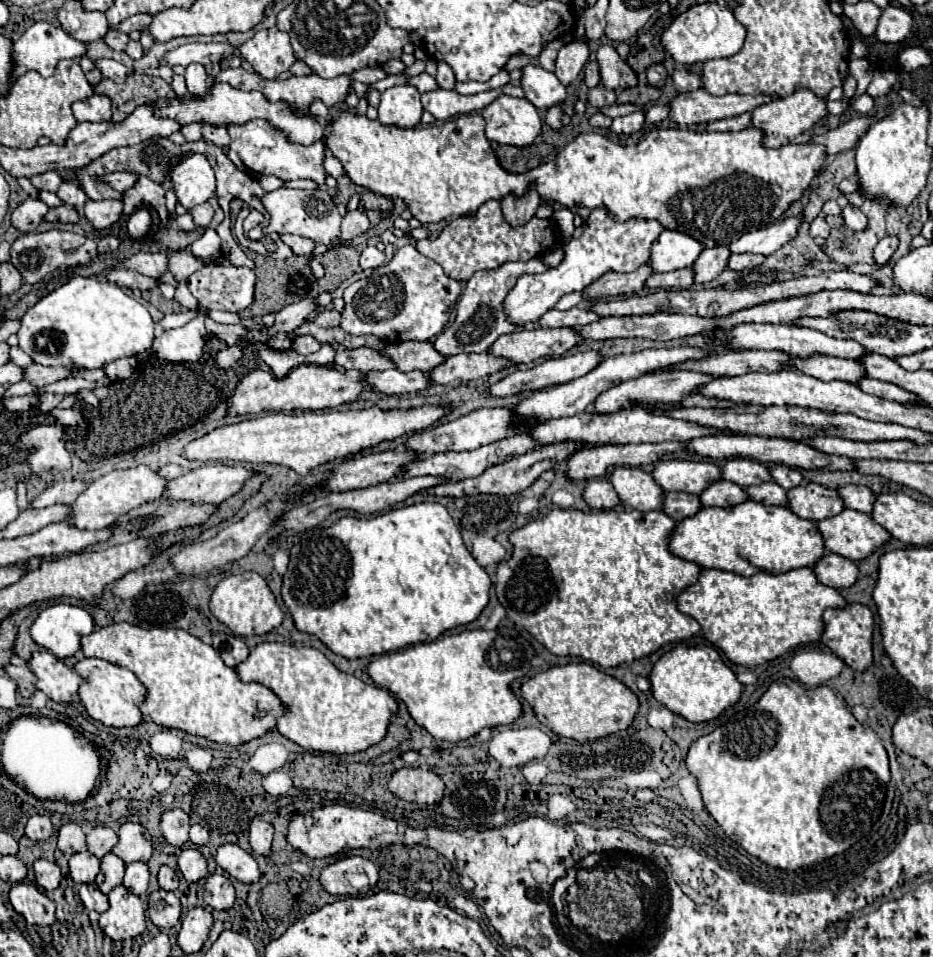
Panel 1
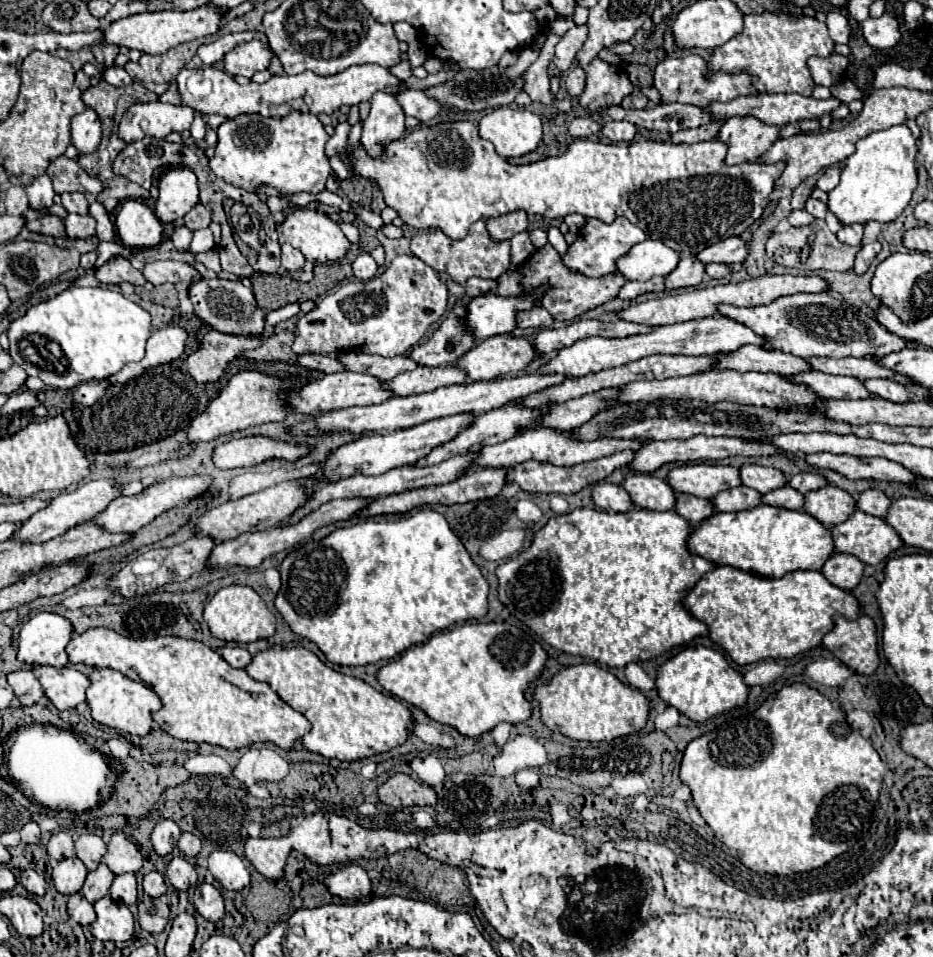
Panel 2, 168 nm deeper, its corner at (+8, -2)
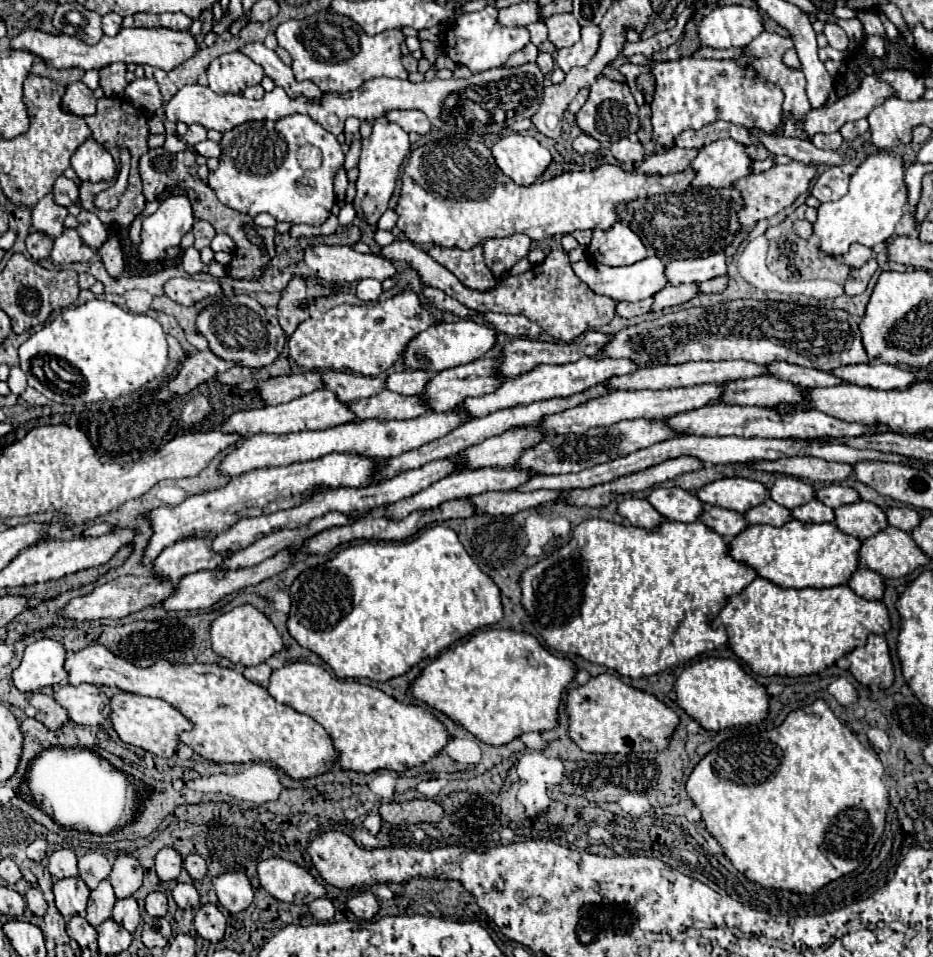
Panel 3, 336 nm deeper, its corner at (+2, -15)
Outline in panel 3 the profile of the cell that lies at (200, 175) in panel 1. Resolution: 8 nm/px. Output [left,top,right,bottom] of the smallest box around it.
[137,196,193,262]

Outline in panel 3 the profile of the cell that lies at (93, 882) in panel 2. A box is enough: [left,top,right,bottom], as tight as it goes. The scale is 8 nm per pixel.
[85,880,117,928]

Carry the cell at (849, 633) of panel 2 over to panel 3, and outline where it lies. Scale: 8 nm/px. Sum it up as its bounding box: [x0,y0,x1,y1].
[847,634,895,688]

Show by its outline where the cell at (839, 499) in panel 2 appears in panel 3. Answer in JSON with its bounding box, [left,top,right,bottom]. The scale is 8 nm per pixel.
[835,502,889,540]

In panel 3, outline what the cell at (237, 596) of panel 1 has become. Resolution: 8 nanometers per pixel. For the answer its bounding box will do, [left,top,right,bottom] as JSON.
[211,604,283,668]

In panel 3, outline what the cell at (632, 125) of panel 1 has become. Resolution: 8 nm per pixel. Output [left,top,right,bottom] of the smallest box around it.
[611,138,643,166]

